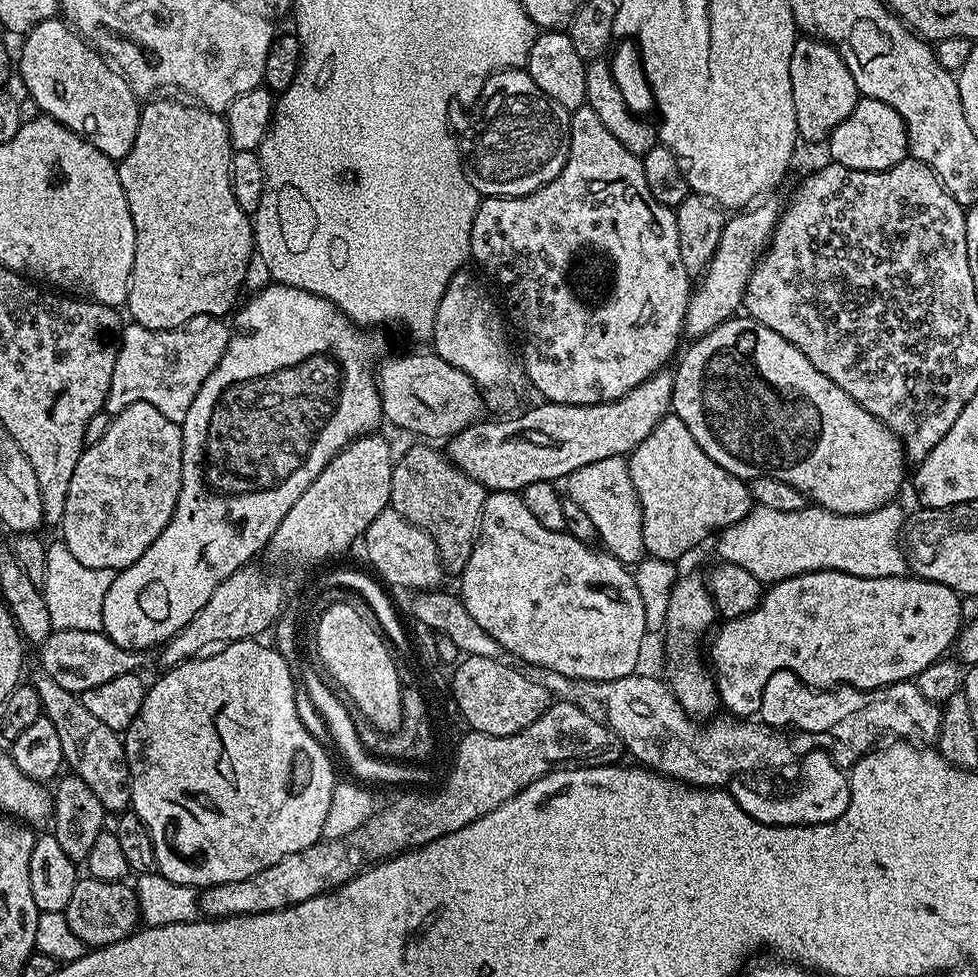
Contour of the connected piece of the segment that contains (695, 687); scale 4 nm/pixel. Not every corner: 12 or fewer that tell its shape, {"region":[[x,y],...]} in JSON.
{"region":[[679,577],[663,637],[666,680],[697,722],[720,710],[712,674],[692,652],[715,625],[703,577]]}

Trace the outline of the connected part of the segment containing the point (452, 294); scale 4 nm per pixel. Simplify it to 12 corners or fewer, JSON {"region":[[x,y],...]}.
{"region":[[461,270],[431,347],[500,404],[522,384],[506,320]]}

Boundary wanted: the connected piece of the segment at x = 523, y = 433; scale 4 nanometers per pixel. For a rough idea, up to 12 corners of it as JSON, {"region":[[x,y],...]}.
{"region":[[661,370],[614,402],[540,402],[446,444],[488,492],[627,457],[672,406]]}

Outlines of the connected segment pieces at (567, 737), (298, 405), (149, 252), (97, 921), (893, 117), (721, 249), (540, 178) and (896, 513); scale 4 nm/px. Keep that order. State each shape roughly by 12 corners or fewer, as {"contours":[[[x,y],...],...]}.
{"contours":[[[565,700],[518,734],[471,730],[444,785],[351,838],[199,893],[208,918],[280,912],[434,842],[624,743]],[[275,282],[102,631],[163,645],[382,424],[383,342]],[[145,103],[118,162],[126,311],[237,307],[254,260],[227,119]],[[77,879],[63,914],[89,949],[142,920],[135,887]],[[860,96],[828,136],[831,163],[881,172],[908,155],[906,126]],[[764,198],[727,221],[691,289],[684,330],[733,319],[782,208]],[[527,70],[493,72],[458,144],[481,197],[543,188],[569,109]],[[898,505],[766,510],[719,533],[768,586],[807,572],[902,576]]]}

